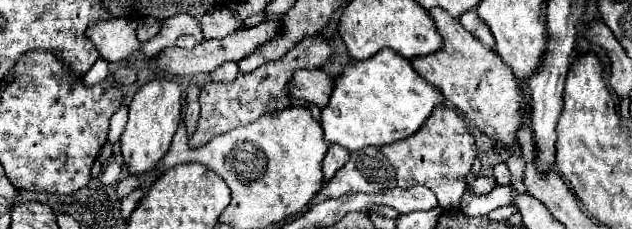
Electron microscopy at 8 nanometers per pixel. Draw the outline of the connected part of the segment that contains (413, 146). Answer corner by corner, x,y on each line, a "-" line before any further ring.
446,104
436,106
432,116
414,136
408,136
398,144
386,144
380,148
380,152
394,166
400,188
422,184
436,194
440,208
458,208
460,198
466,192
466,174
476,158
474,136
468,130
464,114

